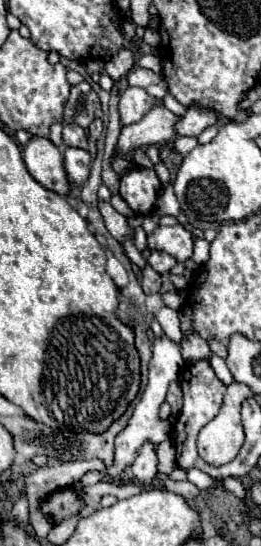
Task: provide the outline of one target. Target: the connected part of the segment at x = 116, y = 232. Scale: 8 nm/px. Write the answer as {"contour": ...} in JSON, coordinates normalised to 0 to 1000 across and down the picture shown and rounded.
{"contour":[[[379,368],[379,386],[387,386],[395,401],[402,401],[402,412],[410,412],[418,427],[425,427],[448,441],[464,441],[464,445],[471,445],[479,438],[510,441],[517,423],[494,416],[494,408],[487,408],[487,397],[479,397],[479,394],[448,390],[418,372],[395,372],[395,368]]]}

